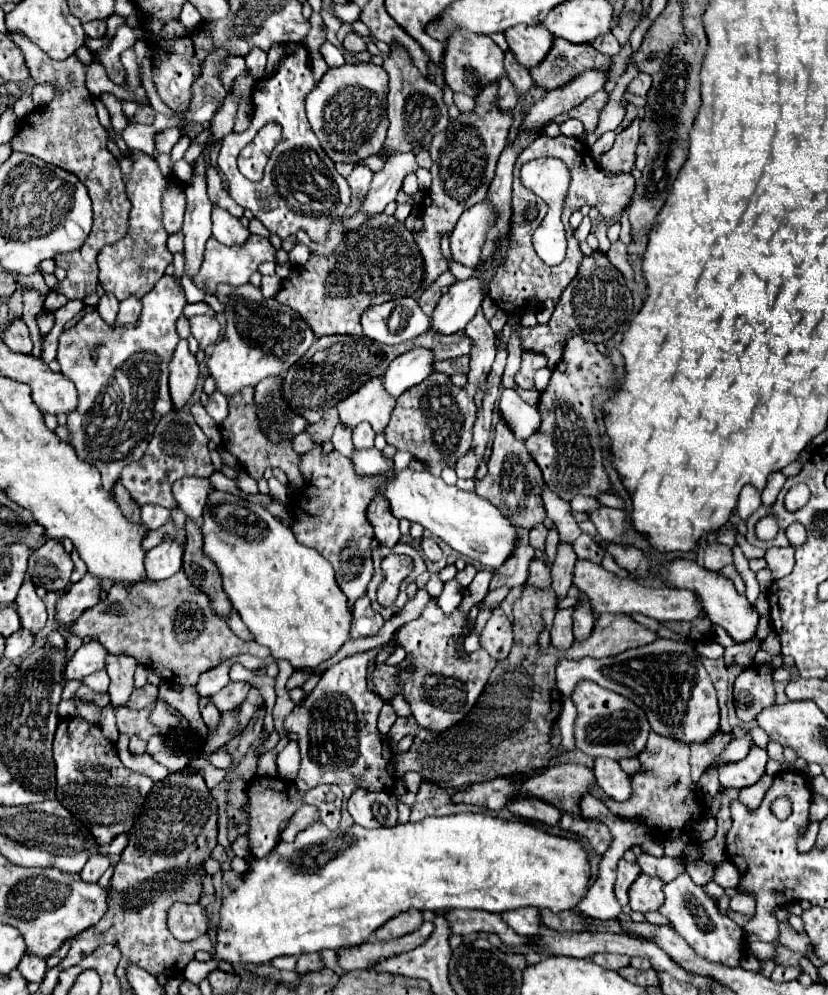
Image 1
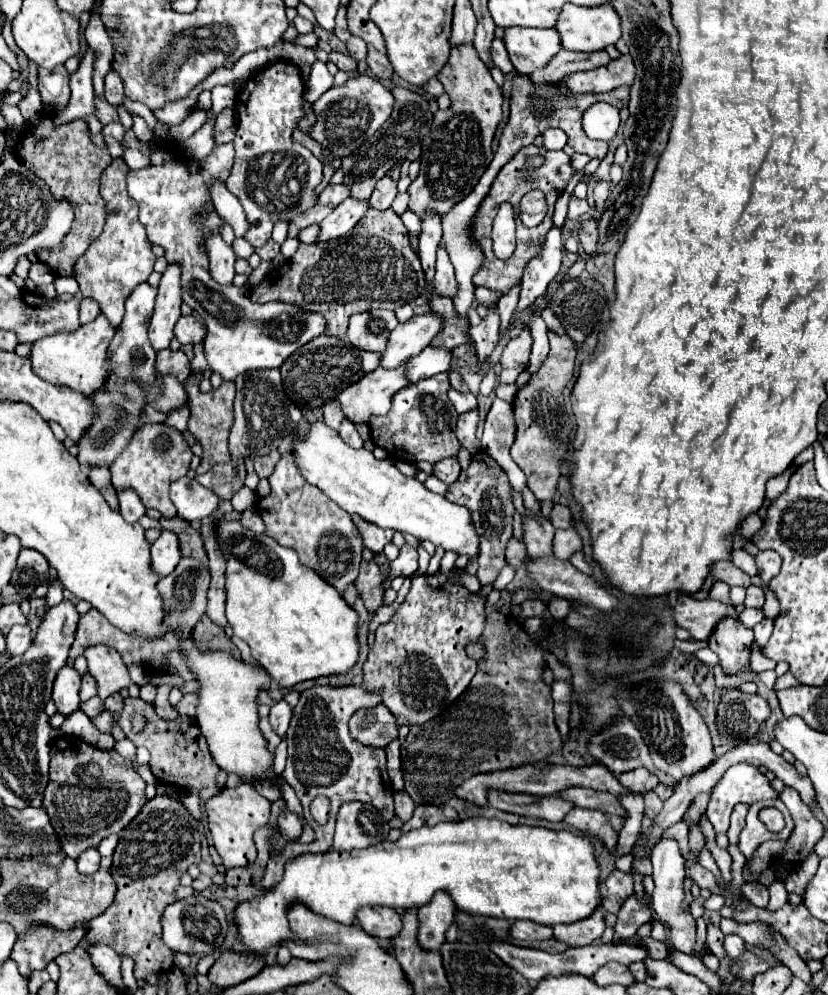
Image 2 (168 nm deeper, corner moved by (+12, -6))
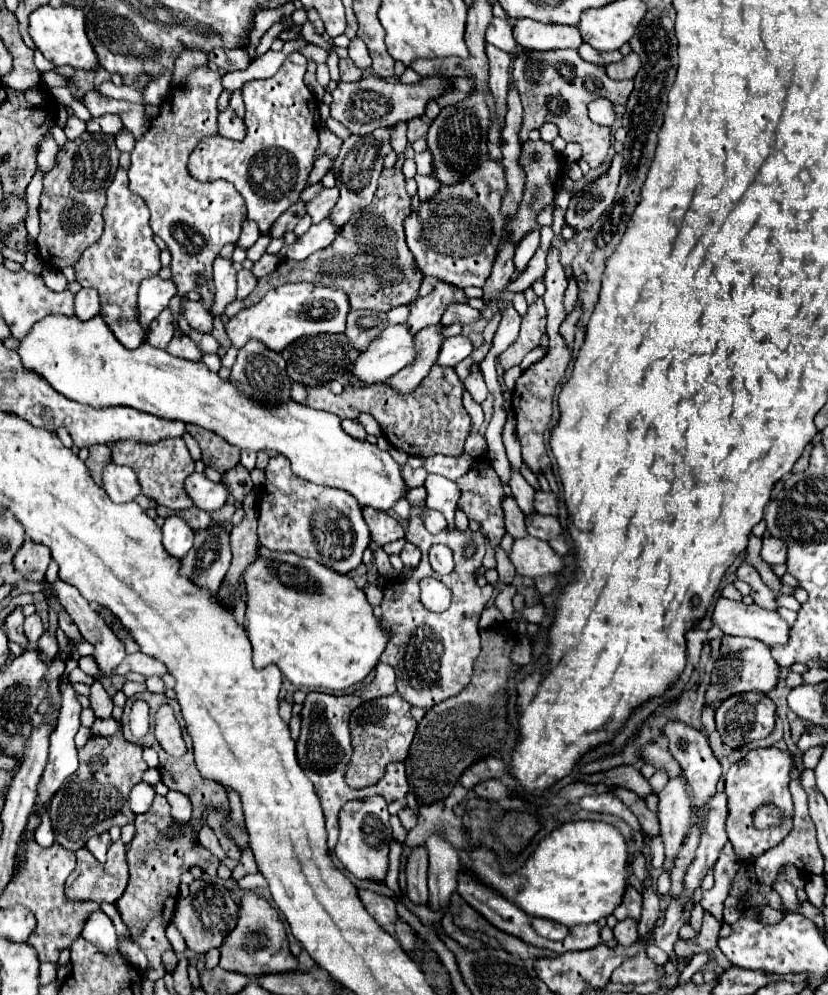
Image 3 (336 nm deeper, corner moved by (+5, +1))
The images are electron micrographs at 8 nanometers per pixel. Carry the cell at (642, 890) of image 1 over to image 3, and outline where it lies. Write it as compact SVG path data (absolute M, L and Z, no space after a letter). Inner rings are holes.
M625 919L625 921L619 921L615 927L613 927L613 935L617 939L619 945L623 947L629 947L637 941L637 923L633 919Z

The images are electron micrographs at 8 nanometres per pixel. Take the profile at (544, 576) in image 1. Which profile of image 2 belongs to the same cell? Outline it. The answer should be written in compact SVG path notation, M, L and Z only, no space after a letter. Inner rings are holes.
M512 540L508 544L508 548L506 548L506 560L508 560L508 564L514 570L518 570L522 566L522 562L526 560L526 548L524 548L524 544L518 542L518 540Z

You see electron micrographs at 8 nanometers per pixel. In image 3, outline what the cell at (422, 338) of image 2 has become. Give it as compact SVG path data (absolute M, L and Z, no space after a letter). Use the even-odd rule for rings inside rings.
M389 325L371 341L371 345L355 359L355 365L347 371L349 377L353 377L355 383L359 385L375 385L375 383L385 383L389 377L393 377L397 371L401 371L411 359L413 359L413 335L407 331L405 325Z

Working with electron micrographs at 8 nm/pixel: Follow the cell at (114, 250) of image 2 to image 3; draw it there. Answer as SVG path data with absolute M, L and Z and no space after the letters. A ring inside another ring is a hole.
M119 169L113 183L107 189L107 205L103 209L105 229L97 243L87 247L81 259L73 265L75 279L81 287L93 287L99 293L99 315L111 327L113 335L127 349L137 349L145 341L145 329L139 325L137 289L147 277L159 273L159 247L153 243L153 231L149 227L149 209L137 195L129 191L127 171Z

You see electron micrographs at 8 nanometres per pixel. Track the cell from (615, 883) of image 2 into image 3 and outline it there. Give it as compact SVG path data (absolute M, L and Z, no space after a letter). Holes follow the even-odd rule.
M629 885L627 891L625 891L623 903L615 909L613 915L617 917L617 921L623 921L623 919L627 919L627 917L639 921L639 917L641 917L641 907L643 907L643 897Z

